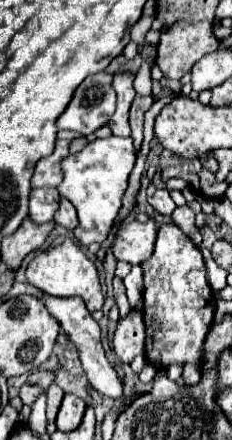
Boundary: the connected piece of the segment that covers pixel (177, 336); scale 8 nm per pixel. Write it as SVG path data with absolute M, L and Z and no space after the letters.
M163 224L157 232L155 252L143 264L143 318L147 326L145 356L149 364L163 370L171 364L197 364L203 370L203 342L215 318L215 294L207 282L201 250L175 224Z

